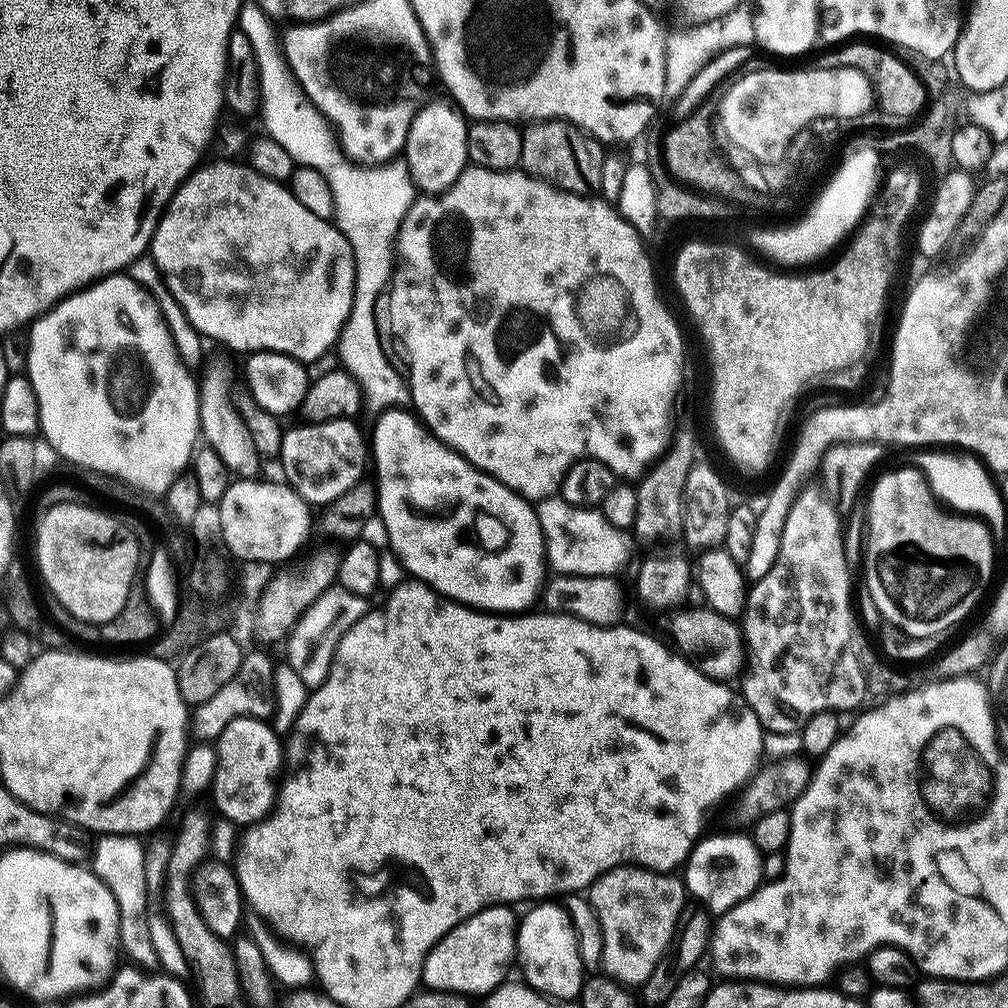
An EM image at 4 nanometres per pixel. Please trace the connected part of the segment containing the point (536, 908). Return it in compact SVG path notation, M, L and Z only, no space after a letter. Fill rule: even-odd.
M536 902L525 916L521 915L516 930L518 968L524 971L523 983L550 1000L575 1001L586 979L580 957L576 931L566 909L556 902Z

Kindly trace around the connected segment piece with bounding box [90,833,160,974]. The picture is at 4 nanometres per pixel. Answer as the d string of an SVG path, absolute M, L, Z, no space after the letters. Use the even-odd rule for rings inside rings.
M108 833L99 835L97 840L98 842L96 844L95 841L90 854L90 867L95 876L115 896L115 902L119 910L121 951L123 955L125 952L131 959L129 961L141 971L150 974L155 973L160 968L160 964L149 935L143 841L137 836L110 835Z

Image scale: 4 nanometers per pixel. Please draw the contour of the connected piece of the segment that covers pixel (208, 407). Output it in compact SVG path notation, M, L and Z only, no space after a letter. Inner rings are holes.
M220 356L207 357L203 365L202 373L198 383L200 386L200 434L203 443L226 462L229 473L240 478L252 478L262 464L262 457L258 450L254 450L254 438L251 437L247 422L240 416L236 408L234 396L228 393L228 372L223 368L224 360ZM208 364L208 365L207 365Z

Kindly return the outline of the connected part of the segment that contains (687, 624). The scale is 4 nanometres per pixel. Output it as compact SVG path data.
M699 606L692 608L689 612L680 610L675 613L676 618L672 622L672 636L676 642L675 647L685 657L691 658L698 665L702 674L706 674L712 680L721 682L732 682L732 679L739 677L746 668L746 645L741 625L735 619L718 614L710 607Z

